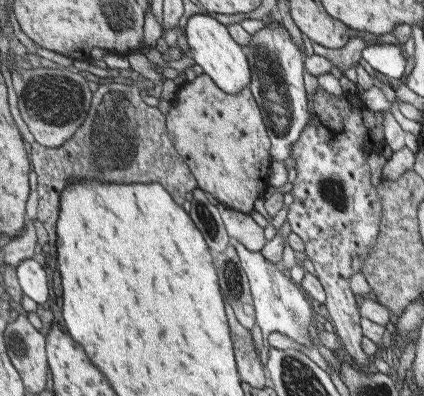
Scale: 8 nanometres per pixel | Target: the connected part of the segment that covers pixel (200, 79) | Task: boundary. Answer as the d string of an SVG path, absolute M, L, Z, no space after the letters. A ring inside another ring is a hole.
M202 73L192 82L185 82L177 88L167 114L168 133L174 147L183 155L189 170L197 179L198 188L209 192L215 200L231 210L243 214L253 210L253 202L263 196L265 190L265 170L259 168L269 166L269 138L251 92L242 89L240 93L227 94Z

